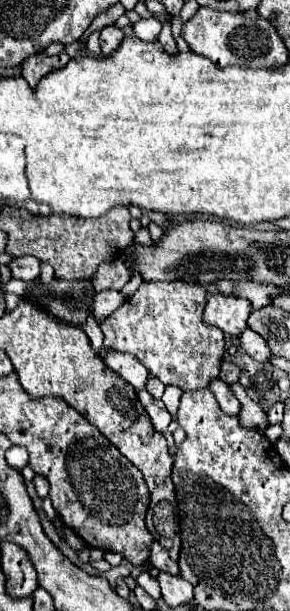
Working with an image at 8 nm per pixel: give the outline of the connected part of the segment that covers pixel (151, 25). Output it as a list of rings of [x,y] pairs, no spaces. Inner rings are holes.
[[[139,19],[137,23],[133,23],[133,33],[141,41],[157,41],[161,33],[161,23],[157,19]]]

